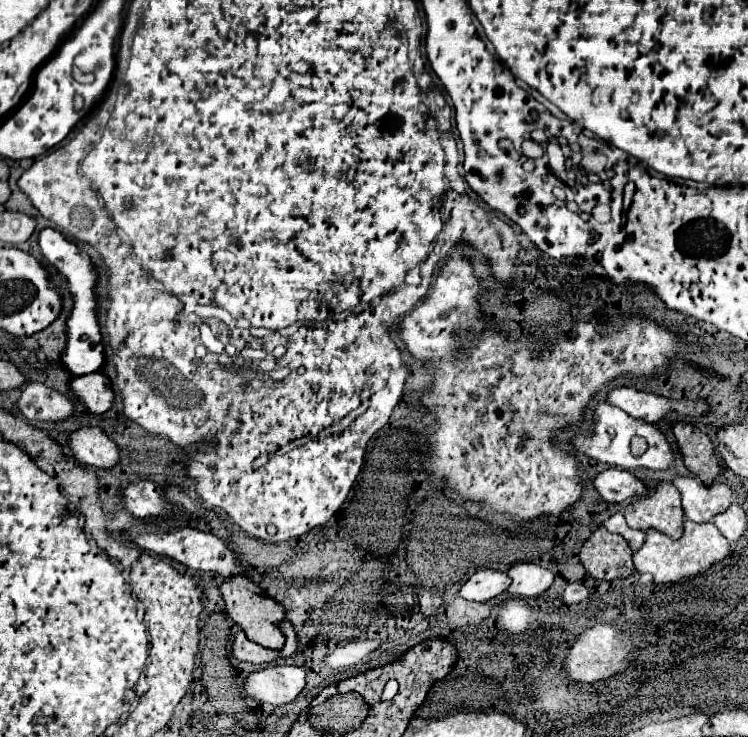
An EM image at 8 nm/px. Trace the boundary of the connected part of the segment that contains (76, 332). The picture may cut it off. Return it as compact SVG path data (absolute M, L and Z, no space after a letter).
M43 229L37 239L43 257L61 273L67 277L69 289L73 293L73 311L67 319L67 347L63 351L63 363L69 367L73 375L89 375L95 371L101 371L105 365L105 349L101 343L101 329L97 319L97 271L89 255L79 251L75 243L71 243L67 237L63 237L55 229Z

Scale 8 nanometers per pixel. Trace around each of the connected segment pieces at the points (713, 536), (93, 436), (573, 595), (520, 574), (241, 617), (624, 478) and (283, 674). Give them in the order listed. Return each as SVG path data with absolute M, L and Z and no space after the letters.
M687 519L683 539L679 541L671 541L667 539L667 535L659 531L647 531L645 545L633 553L633 563L639 573L651 573L653 583L661 585L661 583L679 583L681 579L705 573L711 565L729 557L729 553L731 553L729 541L723 535L719 535L719 529L713 523L697 525Z
M83 427L71 433L71 451L85 463L99 469L111 469L119 463L119 447L99 427Z
M571 583L565 591L563 591L563 601L565 603L581 603L585 601L589 595L589 589L583 583Z
M517 563L509 569L509 577L511 577L511 587L507 589L511 595L517 597L539 597L541 593L545 593L551 585L555 575L549 569L543 569L535 563Z
M239 575L231 577L221 585L223 599L227 603L227 615L245 631L245 635L267 649L281 649L285 645L285 635L279 631L279 623L285 619L285 607L275 599L267 597L265 591L255 585L251 579Z
M607 469L601 471L595 481L593 481L597 493L611 503L623 503L627 499L633 497L641 497L647 495L649 487L645 485L645 481L637 479L633 473L623 471L623 469Z
M277 665L251 673L245 683L245 693L263 703L285 705L291 703L305 687L307 671L297 665Z

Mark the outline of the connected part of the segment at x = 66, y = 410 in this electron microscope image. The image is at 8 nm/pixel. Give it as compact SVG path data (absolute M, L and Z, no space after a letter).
M29 383L27 387L23 387L17 407L21 409L27 421L55 421L57 423L57 421L67 421L75 415L73 401L67 395L43 383Z

